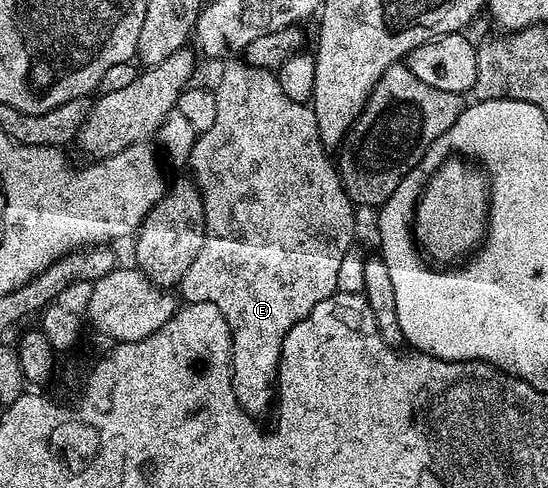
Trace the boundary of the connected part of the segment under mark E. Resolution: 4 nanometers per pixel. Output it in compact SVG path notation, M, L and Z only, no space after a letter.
M237 60L225 68L220 83L215 83L214 89L218 100L218 116L214 119L214 128L206 128L206 132L198 135L190 159L190 174L200 190L204 205L204 243L202 252L198 252L194 264L190 264L190 268L186 268L186 276L180 281L178 294L185 303L209 302L214 304L214 308L218 308L218 312L222 312L232 333L230 353L234 396L247 414L261 416L260 414L266 413L267 410L269 413L274 402L274 387L280 368L280 353L290 328L306 316L310 316L314 304L322 304L322 300L337 293L338 268L342 264L342 256L346 256L346 252L353 249L352 237L356 234L358 210L344 190L337 167L335 165L332 167L332 162L328 159L329 151L318 136L318 120L314 120L311 105L290 100L290 96L286 96L286 92L282 92L279 77L273 71L254 68L243 60Z

